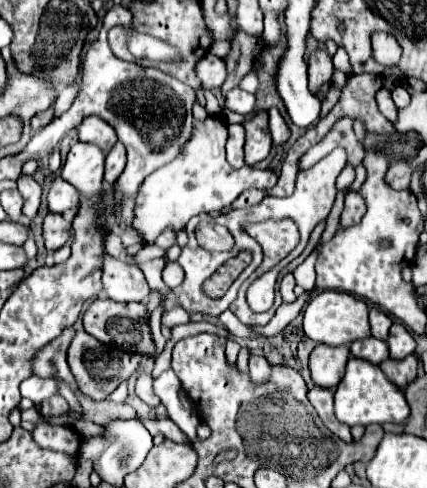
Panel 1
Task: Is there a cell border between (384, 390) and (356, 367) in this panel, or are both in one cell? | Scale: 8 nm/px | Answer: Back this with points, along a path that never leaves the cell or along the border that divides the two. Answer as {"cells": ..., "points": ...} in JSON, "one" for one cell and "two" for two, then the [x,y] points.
{"cells":"one","points":[[368,380]]}

